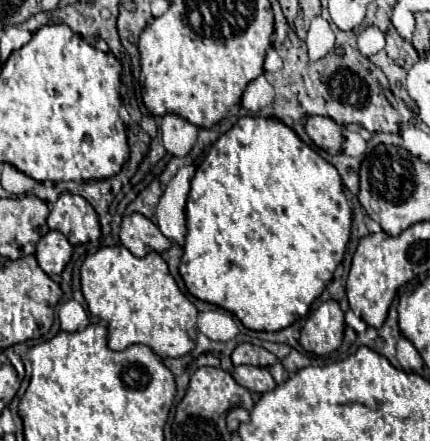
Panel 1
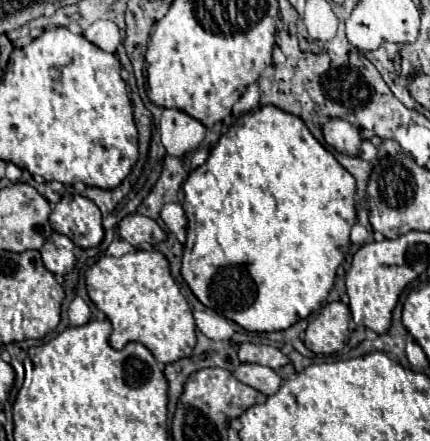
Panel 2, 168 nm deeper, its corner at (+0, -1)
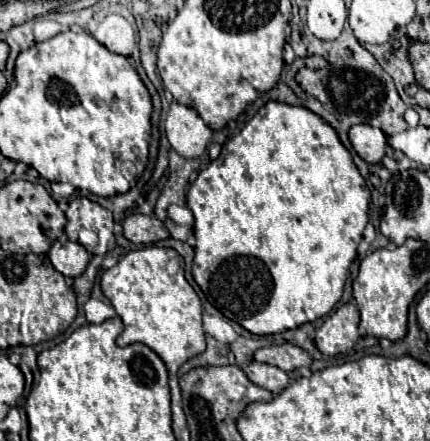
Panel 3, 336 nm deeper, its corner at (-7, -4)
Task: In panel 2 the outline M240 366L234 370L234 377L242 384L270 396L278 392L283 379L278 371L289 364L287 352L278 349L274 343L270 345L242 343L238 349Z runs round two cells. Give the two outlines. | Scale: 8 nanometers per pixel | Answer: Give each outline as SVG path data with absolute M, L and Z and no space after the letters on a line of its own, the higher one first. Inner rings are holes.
M251 342L242 343L237 354L240 363L260 364L277 372L281 367L289 364L286 350L278 349L274 343L270 345Z
M241 363L233 373L234 377L242 384L262 392L265 396L270 396L278 392L283 379L277 371L254 363Z

